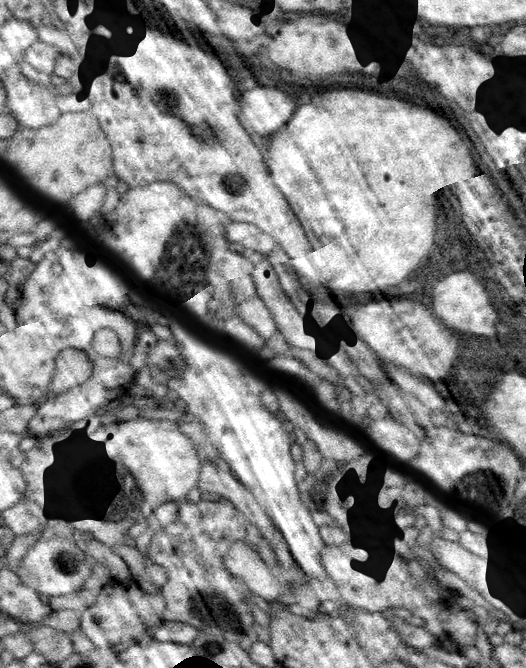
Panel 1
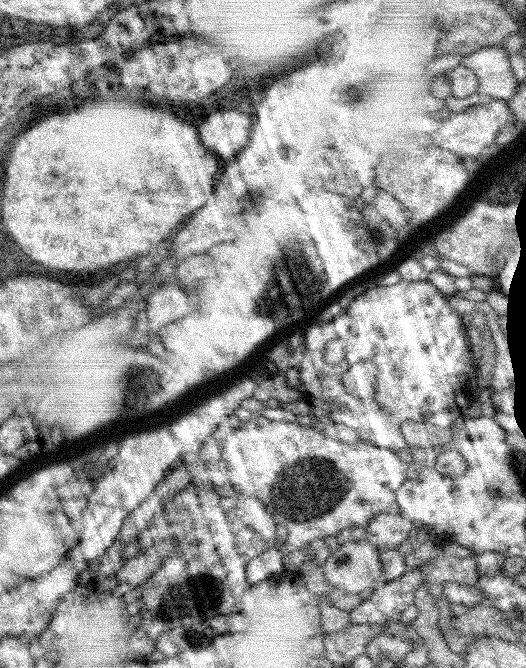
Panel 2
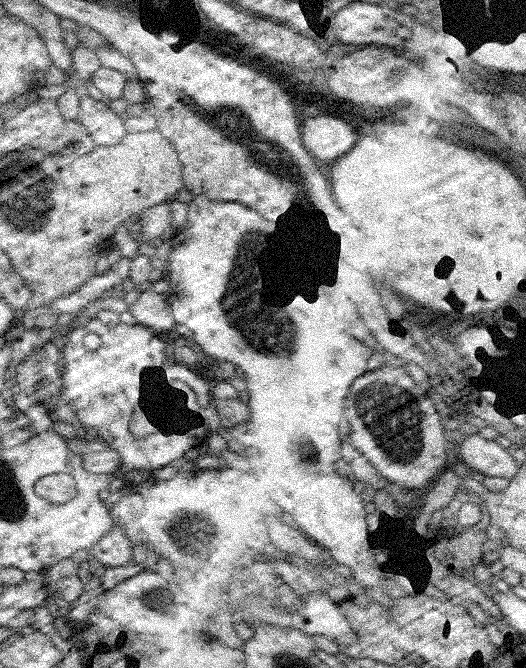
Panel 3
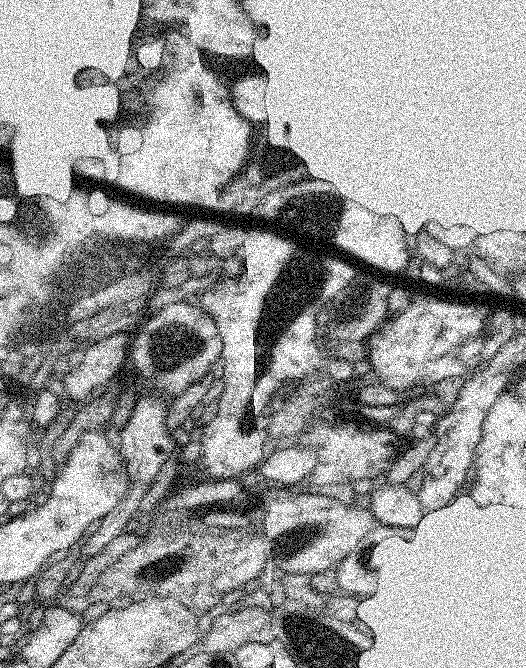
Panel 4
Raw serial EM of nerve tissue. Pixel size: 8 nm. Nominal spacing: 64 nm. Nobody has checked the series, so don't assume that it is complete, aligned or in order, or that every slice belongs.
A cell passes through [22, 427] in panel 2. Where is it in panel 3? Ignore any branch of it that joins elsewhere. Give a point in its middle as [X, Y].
[487, 457]

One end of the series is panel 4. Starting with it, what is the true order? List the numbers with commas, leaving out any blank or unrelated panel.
4, 3, 1, 2

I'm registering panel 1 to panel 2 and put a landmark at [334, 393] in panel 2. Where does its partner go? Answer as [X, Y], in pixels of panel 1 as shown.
[100, 383]

